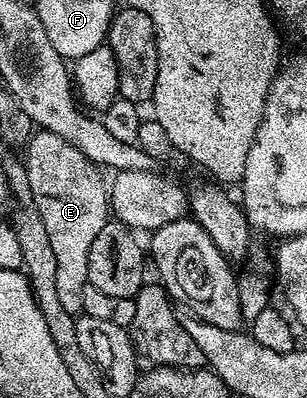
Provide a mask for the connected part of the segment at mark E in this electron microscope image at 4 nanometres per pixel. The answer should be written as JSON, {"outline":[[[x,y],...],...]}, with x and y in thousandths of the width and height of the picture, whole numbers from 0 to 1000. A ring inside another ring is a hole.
{"outline":[[[124,327],[88,362],[94,392],[78,392],[98,440],[124,535],[150,568],[182,658],[182,724],[205,776],[251,786],[270,766],[270,726],[290,711],[283,696],[283,636],[296,636],[296,606],[309,606],[322,575],[358,558],[362,528],[345,452],[329,452],[332,422],[300,410],[231,354],[163,329]]]}

